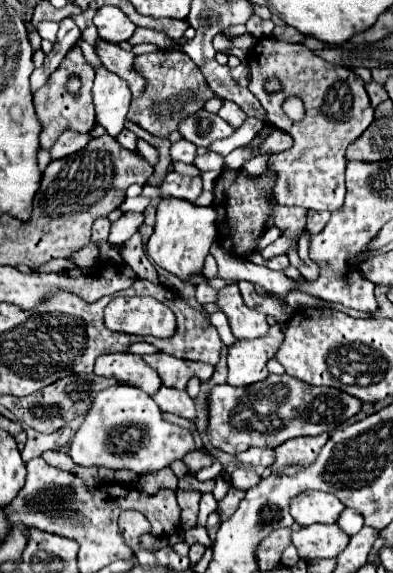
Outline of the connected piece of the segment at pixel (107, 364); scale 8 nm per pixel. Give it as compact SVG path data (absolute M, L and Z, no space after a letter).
M107 353L95 361L95 375L99 377L113 377L119 383L133 385L143 389L145 393L153 395L161 379L159 375L143 365L143 359L133 353Z

